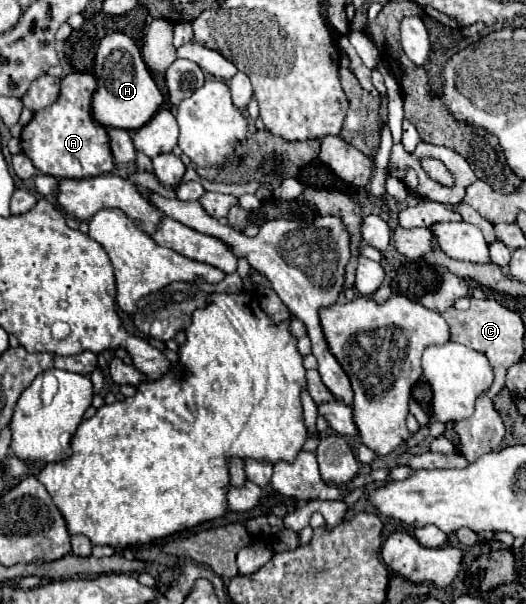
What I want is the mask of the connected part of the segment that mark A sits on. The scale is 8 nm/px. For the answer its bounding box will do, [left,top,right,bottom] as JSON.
[20,73,114,179]

